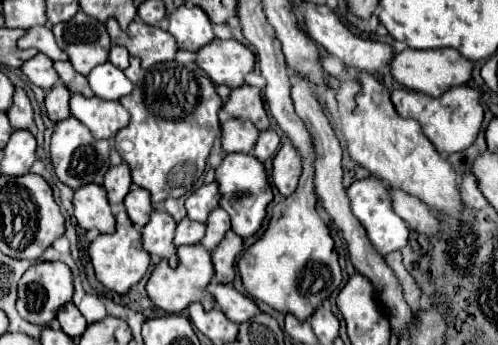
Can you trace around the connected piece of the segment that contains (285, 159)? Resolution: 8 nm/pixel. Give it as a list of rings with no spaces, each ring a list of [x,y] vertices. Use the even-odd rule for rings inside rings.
[[[284,142],[284,146],[274,156],[274,172],[272,172],[272,180],[282,196],[290,196],[296,190],[300,172],[302,164],[296,148],[290,142]]]

